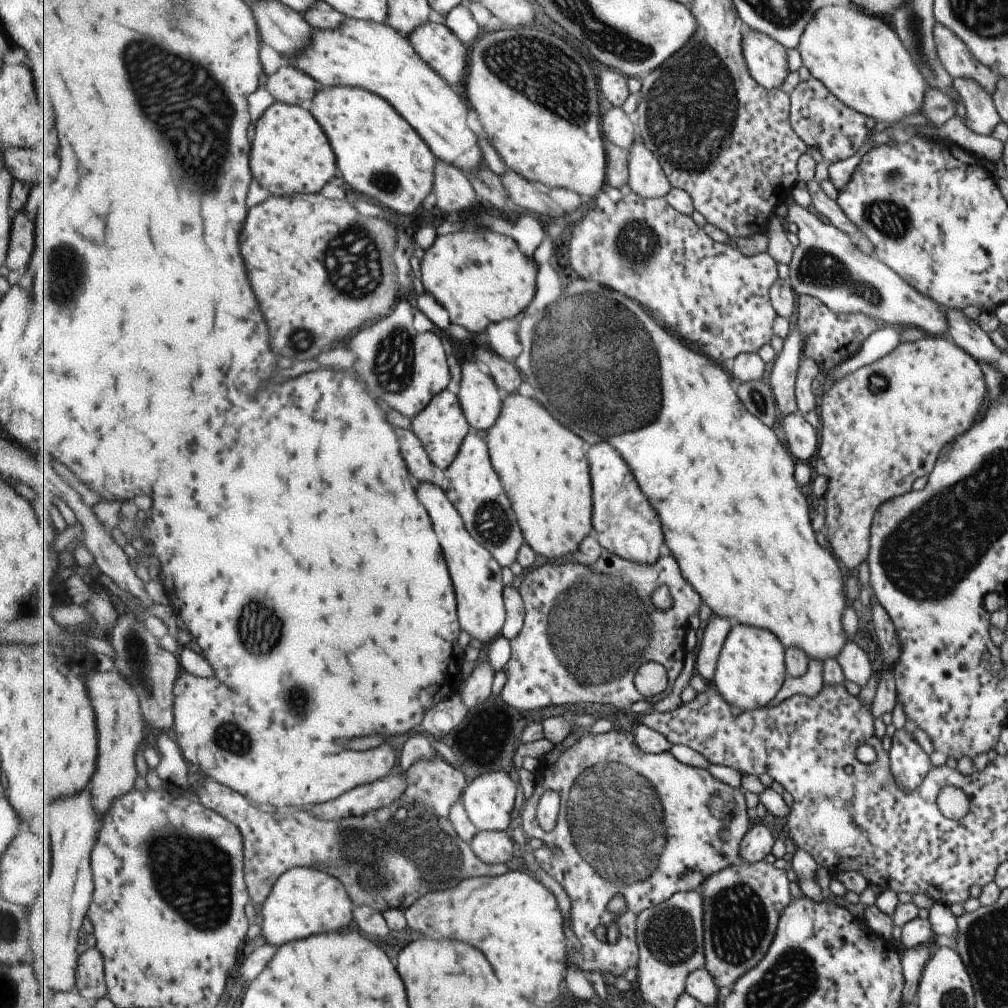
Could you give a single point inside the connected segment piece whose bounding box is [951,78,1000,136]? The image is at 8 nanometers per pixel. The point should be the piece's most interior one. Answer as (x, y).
(980, 117)

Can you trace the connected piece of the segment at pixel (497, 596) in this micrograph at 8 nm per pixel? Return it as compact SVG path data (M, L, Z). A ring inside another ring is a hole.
M421 482L419 486L421 486L421 502L425 502L425 508L429 510L429 514L433 514L437 534L441 534L441 546L445 546L445 558L449 558L449 570L453 570L453 583L457 582L461 624L471 638L490 644L502 636L505 622L508 621L503 568L493 557L492 552L469 534L463 516L440 486L433 482Z

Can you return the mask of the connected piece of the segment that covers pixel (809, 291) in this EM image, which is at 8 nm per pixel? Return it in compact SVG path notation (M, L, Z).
M795 200L784 208L787 208L786 221L798 227L800 241L790 264L791 284L798 295L817 298L836 314L864 314L889 326L919 328L929 336L947 332L947 320L937 302L919 294L873 255L860 252L845 232L822 224Z

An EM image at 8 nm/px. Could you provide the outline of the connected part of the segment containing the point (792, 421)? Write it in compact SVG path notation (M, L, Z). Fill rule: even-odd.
M797 412L783 416L782 427L793 457L801 460L802 463L807 463L818 448L815 429Z

